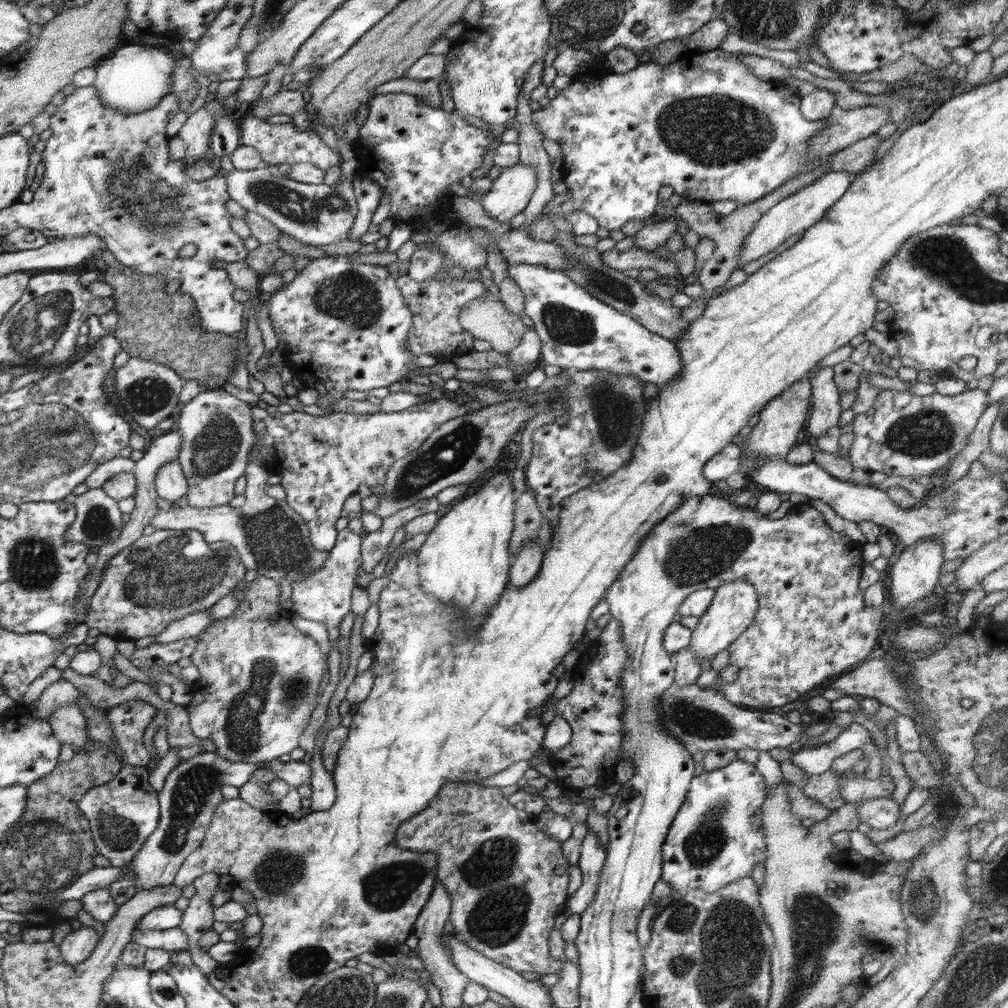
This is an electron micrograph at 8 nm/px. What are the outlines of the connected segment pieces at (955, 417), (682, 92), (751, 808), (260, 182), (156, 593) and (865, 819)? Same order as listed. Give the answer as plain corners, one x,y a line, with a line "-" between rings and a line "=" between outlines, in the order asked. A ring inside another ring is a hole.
966,389
956,396
944,396
937,392
930,396
916,396
912,391
880,391
874,405
864,413
856,414
852,423
855,438
849,450
854,469
885,472
887,476
928,476
936,468
944,468
955,455
967,447
978,419
989,407
988,393
982,389
=
720,48
705,53
689,53
682,56
672,64
656,64
649,62
638,65
634,71
628,74
592,72
576,75
570,86
560,90
554,100
550,100
548,107
540,108
532,114
532,122
536,124
542,138
549,138
560,144
564,154
562,180
567,184
567,194
556,194
549,204
546,204
545,213
554,214
560,218
566,218
572,211
584,211
592,219
598,222
600,228
606,230
620,230
630,220
644,220
655,215
658,204
658,190
662,186
672,186
675,194
683,195
687,200
715,203
722,200
730,200
738,203
738,206
749,204
767,196
776,190
781,184
796,176
804,166
809,164
806,154
806,143
812,139
818,131
824,129
824,122
810,122
800,112
802,94
793,93
784,82
760,80
752,69
742,64
737,55
730,54
=
736,759
732,764
725,766
724,768
719,768
718,770
704,770
703,773
694,777
690,781
690,786
688,792
686,793
686,798
679,808
678,814
676,814
674,821
668,830
666,835
666,840
662,845
662,868
661,868
661,879
665,880
674,890
674,895
684,895
690,890
697,890
700,888
708,894
712,894
725,886
728,886
731,882
735,880
740,880
745,876
751,876
754,866
767,857
767,848
765,841
765,831
762,826
762,805
767,797
767,786
762,776
761,772
756,770
756,767
752,763
746,763
745,761
740,761
=
262,166
247,171
234,169
226,178
232,200
246,211
260,214
278,230
306,245
324,246
346,239
358,214
352,176
344,176
344,182
328,186
323,182
303,183
281,175
276,167
=
156,529
150,535
142,535
118,556
110,558
106,567
108,568
104,568
104,574
100,577
100,586
91,598
84,624
90,628
98,628
102,634
117,641
136,641
144,636
156,636
176,620
210,609
218,600
232,593
238,583
244,581
247,573
246,566
239,558
230,557
229,549
212,550
198,529
=
892,797
863,800
858,803
857,811
861,822
872,829
885,830
901,824
901,805

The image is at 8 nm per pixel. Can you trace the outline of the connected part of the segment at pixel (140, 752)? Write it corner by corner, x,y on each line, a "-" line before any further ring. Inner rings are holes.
134,699
107,709
109,728
124,751
123,762
131,766
147,767
151,754
142,741
144,730
158,710
146,701

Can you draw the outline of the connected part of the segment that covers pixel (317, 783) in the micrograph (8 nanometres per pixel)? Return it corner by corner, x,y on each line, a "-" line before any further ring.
317,749
313,752
312,763
309,765
312,767
312,776
309,782
312,791
310,808
313,811
325,811
337,799
333,773
324,768
321,751

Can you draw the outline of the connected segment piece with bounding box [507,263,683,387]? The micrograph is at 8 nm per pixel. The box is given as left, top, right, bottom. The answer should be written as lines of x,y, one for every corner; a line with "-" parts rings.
510,263
507,269
508,276
523,292
525,298
523,315
529,316
534,322
534,330
540,337
544,364
560,366
570,371
600,369
616,374
631,374
638,376
643,382
652,382
658,387
673,382
682,370
682,357
674,343
659,334
650,332
631,316
618,312
618,309
592,296
592,293
578,286
566,273
535,264

